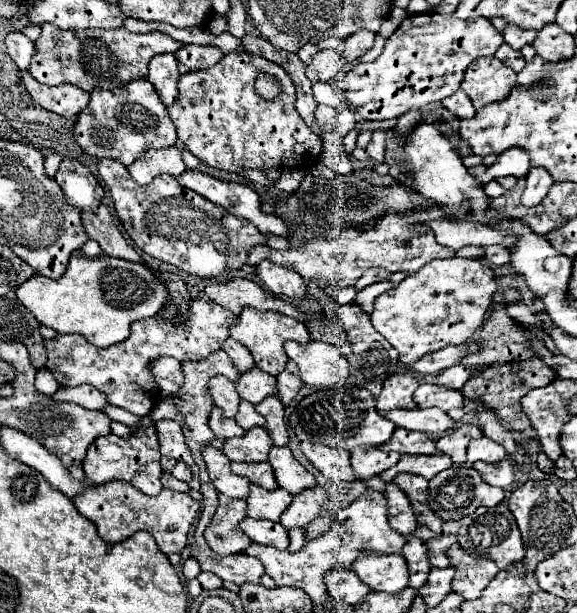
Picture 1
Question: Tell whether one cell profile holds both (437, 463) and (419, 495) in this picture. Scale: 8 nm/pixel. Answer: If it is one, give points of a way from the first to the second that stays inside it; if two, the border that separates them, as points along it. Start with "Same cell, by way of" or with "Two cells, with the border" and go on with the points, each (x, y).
Two cells, with the border (393, 482), (394, 477), (402, 473), (411, 473), (412, 475), (419, 475), (420, 477), (429, 480)

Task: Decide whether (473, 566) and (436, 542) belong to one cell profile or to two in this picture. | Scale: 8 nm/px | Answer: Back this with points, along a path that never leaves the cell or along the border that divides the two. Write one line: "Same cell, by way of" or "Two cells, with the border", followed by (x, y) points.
Two cells, with the border (450, 566), (450, 558), (447, 556), (447, 552), (448, 549), (452, 545), (454, 545), (454, 543), (458, 542)

